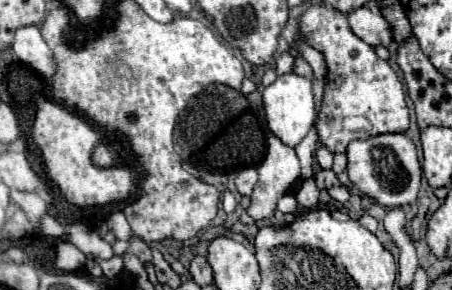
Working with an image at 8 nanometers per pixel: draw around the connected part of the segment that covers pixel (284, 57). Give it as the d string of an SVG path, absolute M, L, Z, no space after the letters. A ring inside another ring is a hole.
M288 51L288 53L282 53L276 61L276 73L282 75L282 73L288 73L292 71L292 63L294 63L294 53Z

